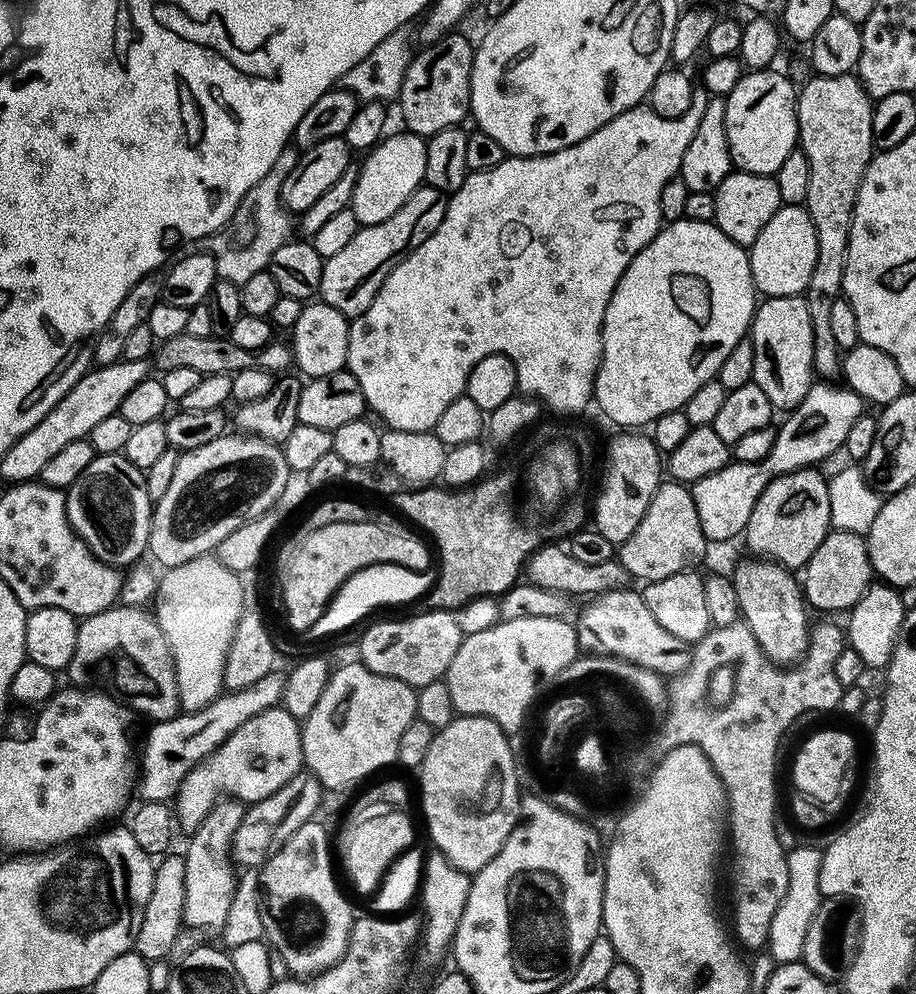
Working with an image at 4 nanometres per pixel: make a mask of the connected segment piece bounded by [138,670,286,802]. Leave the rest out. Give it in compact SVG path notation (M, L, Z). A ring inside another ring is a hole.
M269 670L258 682L236 691L225 691L196 712L181 711L169 720L155 721L144 740L144 753L138 756L139 799L171 801L186 774L207 760L226 738L230 738L230 734L234 734L234 730L238 730L238 726L281 703L285 677L283 671Z

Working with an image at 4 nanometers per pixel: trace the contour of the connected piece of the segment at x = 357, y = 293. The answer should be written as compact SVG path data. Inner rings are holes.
M421 186L398 206L398 210L394 210L394 214L390 214L390 218L386 218L386 222L360 227L358 234L354 234L354 239L339 254L324 261L319 299L349 318L362 316L370 302L374 302L390 270L438 230L442 218L446 218L447 205L448 196L442 190Z

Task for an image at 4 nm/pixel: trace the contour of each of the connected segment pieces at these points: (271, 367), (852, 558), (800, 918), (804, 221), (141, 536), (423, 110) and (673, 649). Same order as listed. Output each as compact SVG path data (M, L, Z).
M192 330L186 331L174 338L159 341L155 345L154 359L156 358L156 364L160 367L161 373L179 368L189 368L190 370L198 370L200 377L210 374L231 376L234 372L241 372L255 365L255 367L273 374L284 374L293 367L292 349L285 341L283 344L280 338L273 339L272 343L258 349L255 353L250 350L242 350L242 346L234 346L234 342L230 338L211 334L195 336L194 332Z
M829 531L822 546L814 550L810 562L802 569L805 601L820 612L847 613L858 602L858 598L862 598L862 594L873 580L872 563L868 557L868 541L859 532Z
M797 846L788 852L789 882L786 896L778 906L778 914L774 914L774 922L770 922L770 934L766 945L767 952L773 956L777 965L794 963L802 957L802 945L806 943L806 930L810 930L810 922L818 910L822 893L820 890L820 858L822 852L818 847L803 848Z
M784 204L762 226L762 234L754 238L748 252L748 261L752 271L752 281L756 284L757 293L764 296L796 296L799 297L808 289L810 274L814 274L814 262L818 262L818 234L814 234L814 222L810 222L807 207L799 204Z
M123 454L95 456L66 490L68 524L102 562L117 570L135 565L148 552L154 496L148 493L145 473Z
M453 30L432 44L425 44L411 57L402 78L398 103L403 127L415 136L430 138L447 128L463 125L470 116L471 72L474 44Z
M625 586L615 592L602 592L591 597L591 599L589 599L587 603L585 603L588 605L586 605L585 608L581 610L578 616L578 622L575 621L574 624L574 627L576 629L577 647L579 649L582 649L585 653L594 656L615 656L617 660L625 660L626 662L630 662L631 664L637 664L638 666L642 666L646 670L655 672L656 675L661 678L671 678L678 675L678 673L682 670L686 670L686 666L689 662L691 662L692 648L682 638L674 638L674 634L670 634L670 630L666 630L664 627L662 627L662 625L654 619L654 614L650 614L650 610L646 606L643 595L641 595L639 591L631 592L630 589L631 587Z

